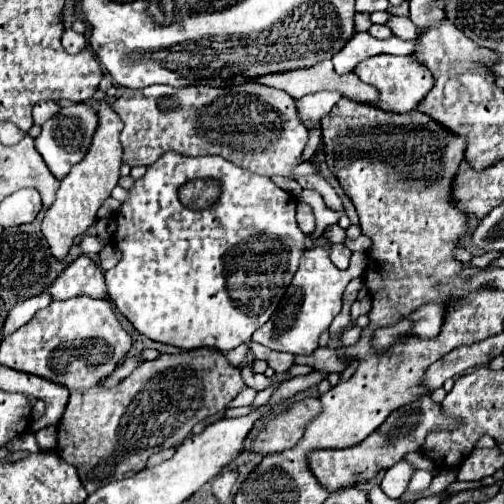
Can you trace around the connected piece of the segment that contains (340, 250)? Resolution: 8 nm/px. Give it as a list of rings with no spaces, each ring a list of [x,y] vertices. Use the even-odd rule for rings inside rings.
[[[332,244],[332,246],[328,246],[328,256],[330,256],[330,260],[334,262],[334,266],[338,266],[340,270],[348,268],[350,254],[352,254],[352,252],[350,252],[344,244]]]

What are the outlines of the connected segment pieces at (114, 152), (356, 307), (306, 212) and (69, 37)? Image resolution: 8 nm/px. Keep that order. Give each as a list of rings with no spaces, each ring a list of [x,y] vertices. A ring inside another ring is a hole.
[[[100,102],[96,108],[98,114],[98,128],[94,132],[92,144],[86,152],[86,156],[72,166],[70,174],[60,182],[60,188],[56,192],[54,204],[46,210],[44,222],[42,222],[42,234],[50,244],[50,250],[56,258],[64,258],[68,254],[68,248],[72,246],[74,238],[84,234],[88,226],[96,220],[96,212],[102,206],[102,202],[110,196],[112,188],[118,184],[120,178],[120,164],[122,164],[122,144],[120,144],[120,132],[122,122],[118,114],[112,110],[108,102]]]
[[[368,294],[362,300],[356,300],[354,304],[352,304],[352,310],[350,310],[350,316],[352,316],[352,322],[358,318],[358,316],[368,314],[372,307],[372,298]]]
[[[298,202],[298,210],[296,210],[296,220],[298,220],[298,226],[304,234],[312,236],[314,230],[316,230],[316,220],[314,220],[314,212],[312,208],[306,204],[306,202]]]
[[[68,28],[68,30],[64,30],[64,34],[62,34],[62,46],[64,46],[70,54],[74,54],[74,52],[86,48],[86,38],[84,38],[84,34],[78,34],[78,32],[74,32],[74,30]]]

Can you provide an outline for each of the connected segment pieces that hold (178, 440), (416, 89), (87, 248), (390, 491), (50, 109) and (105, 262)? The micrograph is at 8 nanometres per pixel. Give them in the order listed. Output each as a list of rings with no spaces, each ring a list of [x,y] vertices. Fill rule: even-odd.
[[[198,348],[182,354],[162,354],[152,362],[140,364],[128,378],[124,378],[114,388],[104,388],[98,384],[88,390],[72,390],[68,406],[58,424],[58,456],[64,458],[68,464],[76,466],[86,492],[92,494],[114,480],[134,476],[144,468],[146,460],[152,454],[160,452],[162,448],[180,446],[190,436],[192,426],[196,422],[224,410],[242,388],[244,382],[240,378],[240,370],[232,366],[218,350]],[[122,416],[124,416],[124,454],[116,454],[120,452],[118,432]]]
[[[378,54],[372,56],[364,62],[360,62],[354,72],[358,74],[358,78],[366,84],[372,84],[380,90],[380,100],[374,104],[382,110],[388,112],[410,112],[412,108],[418,106],[420,100],[426,98],[426,94],[430,92],[430,88],[434,86],[434,76],[430,74],[430,70],[418,62],[418,58],[414,54],[408,56],[392,56],[392,54]]]
[[[82,236],[80,238],[80,250],[82,250],[82,254],[98,254],[100,250],[102,250],[102,246],[100,246],[100,242],[94,238],[94,236]]]
[[[400,460],[394,468],[388,468],[386,470],[384,480],[380,484],[382,492],[386,496],[390,496],[390,498],[400,498],[402,496],[402,490],[406,490],[406,484],[408,484],[412,472],[414,472],[414,468],[406,460]]]
[[[42,100],[34,106],[34,124],[44,124],[48,118],[52,118],[58,112],[58,104],[54,100]]]
[[[109,244],[101,251],[99,256],[102,269],[107,271],[116,266],[121,260],[122,253],[116,248],[116,246]]]

